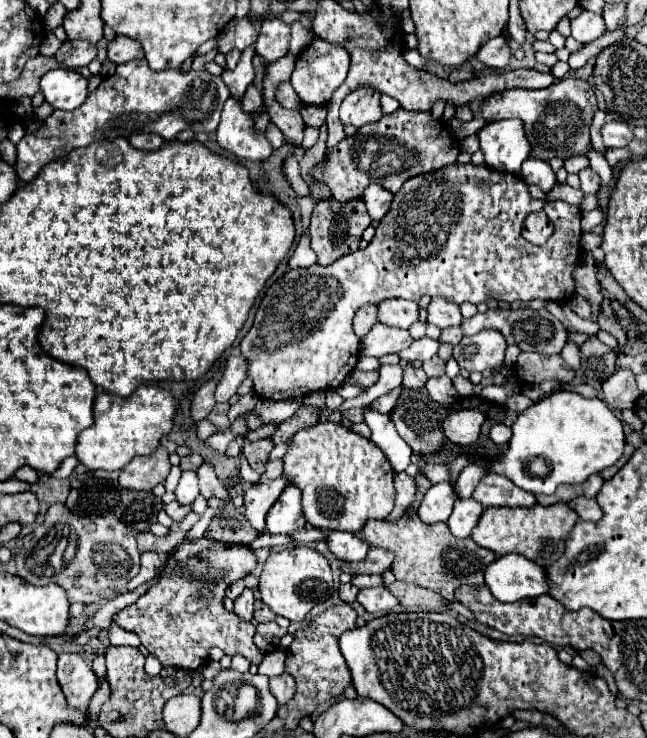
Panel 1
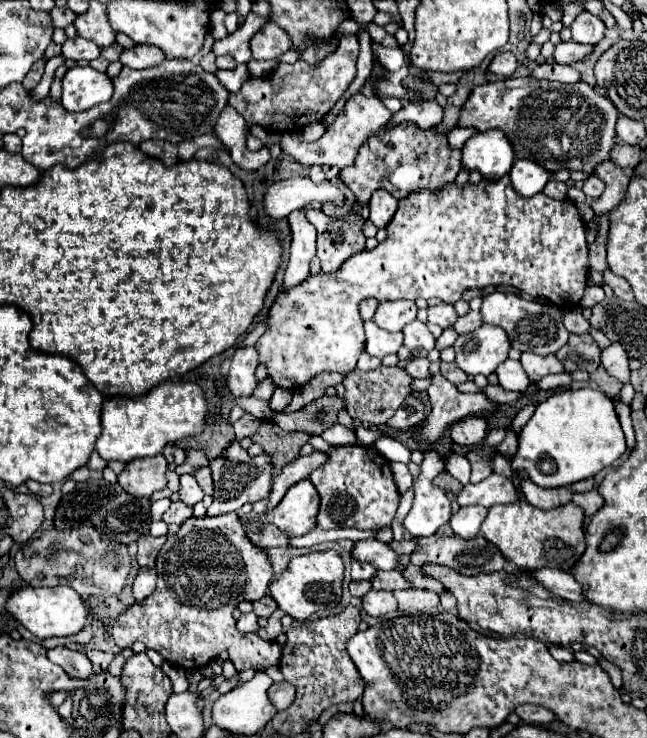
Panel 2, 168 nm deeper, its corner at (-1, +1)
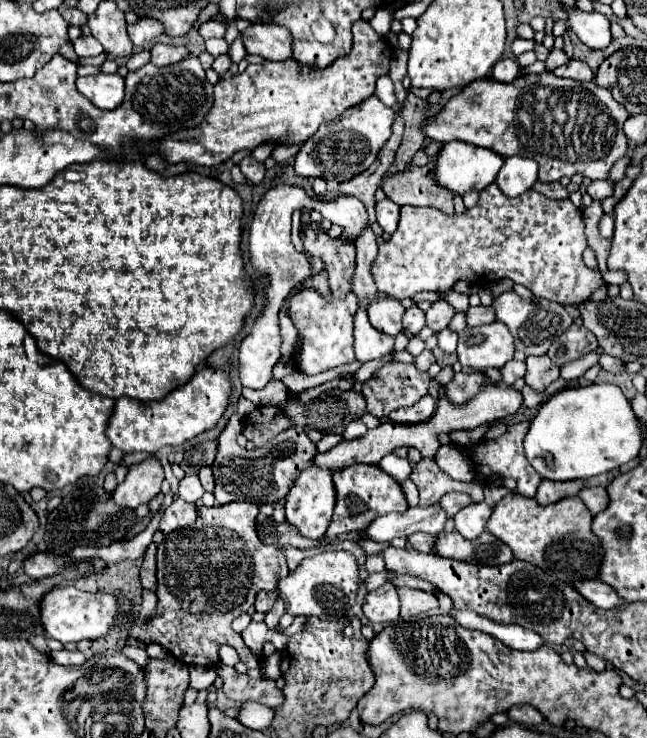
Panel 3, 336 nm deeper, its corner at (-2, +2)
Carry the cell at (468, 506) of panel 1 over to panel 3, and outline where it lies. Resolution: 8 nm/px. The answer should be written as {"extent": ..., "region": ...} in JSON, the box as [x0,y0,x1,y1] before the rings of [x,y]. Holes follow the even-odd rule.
{"extent":[454,503,490,539],"region":[[[472,503],[464,509],[460,509],[454,515],[454,523],[456,523],[456,531],[460,535],[464,535],[466,539],[476,539],[484,529],[486,529],[486,521],[490,519],[490,505],[482,503]]]}

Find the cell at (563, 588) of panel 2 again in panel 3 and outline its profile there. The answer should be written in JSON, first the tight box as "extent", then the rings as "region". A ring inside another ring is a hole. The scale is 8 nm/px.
{"extent":[574,579,624,609],"region":[[[584,579],[582,583],[574,583],[574,589],[590,603],[594,603],[600,609],[612,609],[624,603],[624,599],[620,599],[614,589],[606,583],[600,583],[598,579]]]}

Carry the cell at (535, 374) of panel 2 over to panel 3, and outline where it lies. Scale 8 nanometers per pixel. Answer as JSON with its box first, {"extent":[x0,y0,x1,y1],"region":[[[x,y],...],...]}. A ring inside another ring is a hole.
{"extent":[524,355,560,391],"region":[[[548,355],[526,357],[526,365],[528,365],[528,371],[526,371],[524,379],[536,391],[542,391],[544,387],[548,387],[560,375],[560,369],[552,363],[552,359]]]}

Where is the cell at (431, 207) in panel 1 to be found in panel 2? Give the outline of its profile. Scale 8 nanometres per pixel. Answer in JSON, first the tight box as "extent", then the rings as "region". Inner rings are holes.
{"extent":[257,176,589,390],"region":[[[503,176],[501,180],[497,180],[495,184],[485,184],[479,182],[477,186],[473,184],[465,184],[465,186],[457,186],[451,184],[449,188],[443,188],[441,192],[413,192],[413,196],[399,200],[399,208],[393,216],[393,220],[387,226],[387,238],[383,242],[377,244],[377,248],[373,250],[363,250],[357,256],[351,256],[349,262],[345,262],[335,274],[317,274],[317,276],[309,276],[307,280],[303,280],[301,284],[293,286],[287,292],[281,292],[275,300],[275,304],[271,306],[269,312],[269,326],[265,330],[265,334],[259,338],[257,342],[257,350],[259,350],[259,360],[267,364],[269,376],[283,388],[287,390],[297,390],[301,388],[305,382],[309,382],[311,378],[315,378],[321,372],[341,372],[341,374],[349,374],[355,370],[357,358],[363,352],[365,346],[365,334],[363,334],[363,320],[359,316],[359,302],[365,298],[377,298],[377,300],[417,300],[417,298],[439,298],[447,304],[455,304],[457,300],[461,300],[461,294],[469,288],[487,288],[487,286],[513,286],[517,290],[527,292],[531,298],[547,298],[551,304],[563,308],[563,310],[571,310],[577,308],[583,292],[587,288],[587,270],[589,270],[589,262],[587,262],[587,242],[585,242],[585,224],[575,208],[575,204],[571,200],[553,200],[549,196],[545,196],[543,192],[531,196],[531,198],[523,198],[521,194],[513,192],[511,188],[511,180],[507,176]]]}

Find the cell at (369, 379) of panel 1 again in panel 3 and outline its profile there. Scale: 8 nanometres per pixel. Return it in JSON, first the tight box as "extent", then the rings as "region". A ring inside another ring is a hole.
{"extent":[362,363,430,419],"region":[[[388,363],[378,369],[362,389],[366,413],[386,419],[394,409],[410,407],[428,393],[430,375],[420,373],[414,365]]]}

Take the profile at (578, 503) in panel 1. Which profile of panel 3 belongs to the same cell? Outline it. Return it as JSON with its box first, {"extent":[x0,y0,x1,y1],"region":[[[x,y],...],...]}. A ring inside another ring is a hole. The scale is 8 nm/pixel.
{"extent":[578,487,608,515],"region":[[[586,487],[578,493],[578,497],[584,501],[584,505],[590,509],[592,515],[596,515],[608,507],[608,493],[604,487]]]}

